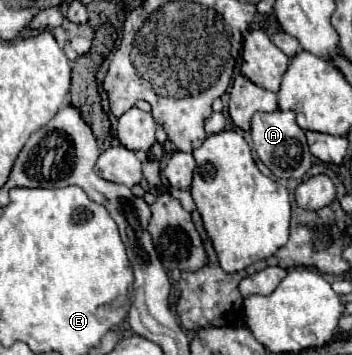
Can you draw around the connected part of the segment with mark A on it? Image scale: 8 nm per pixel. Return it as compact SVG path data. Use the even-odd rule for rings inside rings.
M273 111L273 113L255 113L251 119L251 139L259 159L281 179L301 179L313 165L305 131L297 125L293 111Z

